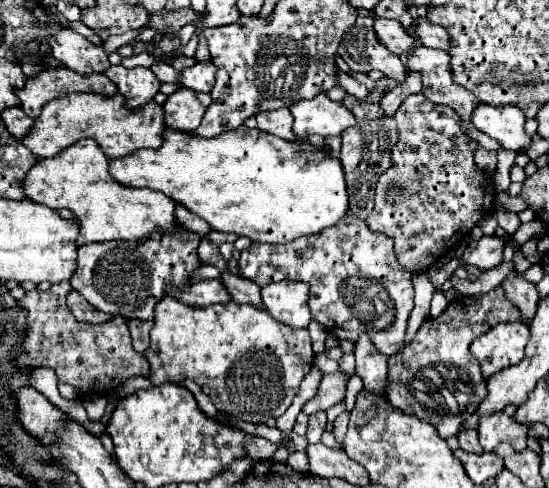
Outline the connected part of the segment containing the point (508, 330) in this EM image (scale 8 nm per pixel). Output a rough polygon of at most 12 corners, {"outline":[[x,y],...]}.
{"outline":[[505,322],[477,338],[471,354],[489,378],[519,364],[525,322]]}

